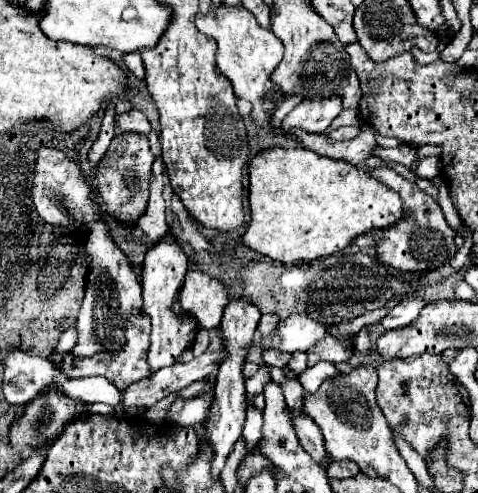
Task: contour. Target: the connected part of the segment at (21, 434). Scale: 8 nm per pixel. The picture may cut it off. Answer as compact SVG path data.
M51 391L35 397L31 403L27 403L25 415L19 417L15 423L11 423L9 439L11 439L13 449L21 451L21 453L29 453L33 449L49 447L57 439L57 433L61 433L69 425L71 417L77 417L83 413L83 407L85 407L83 403L79 403L75 399L67 399L65 395L51 393Z

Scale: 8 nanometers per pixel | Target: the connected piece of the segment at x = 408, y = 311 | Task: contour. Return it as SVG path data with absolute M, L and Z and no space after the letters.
M415 297L415 299L401 301L397 307L393 307L393 309L389 311L389 315L381 321L381 325L383 325L385 329L401 329L401 327L407 327L411 321L415 321L415 319L419 317L419 311L421 311L423 307L427 307L429 303L433 303L433 301L429 301L429 299L425 299L425 297Z

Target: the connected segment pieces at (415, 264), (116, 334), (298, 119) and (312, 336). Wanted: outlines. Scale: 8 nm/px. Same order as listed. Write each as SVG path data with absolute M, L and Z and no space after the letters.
M363 165L363 169L369 171L369 175L373 179L377 179L383 185L391 187L393 191L397 191L403 199L403 207L407 207L407 215L397 223L397 227L387 227L383 231L365 233L375 239L375 259L385 267L401 269L403 273L411 273L411 275L425 273L425 271L431 271L431 269L437 269L437 267L449 263L457 253L455 231L447 225L447 221L441 213L441 207L435 203L435 199L429 197L425 191L421 191L417 187L417 183L403 179L389 167L373 169L373 167Z
M47 147L39 149L33 183L33 199L37 213L47 223L67 227L79 241L85 243L85 249L93 259L87 275L85 299L77 319L77 343L71 349L71 353L79 357L95 355L99 351L117 351L119 347L123 347L127 319L131 313L139 313L139 307L143 305L141 285L127 257L113 243L109 229L101 221L97 205L89 199L89 195L91 193L81 175L79 165L71 163L61 151Z
M331 97L325 101L301 101L285 119L283 127L289 131L291 127L301 127L309 133L325 133L331 121L341 113L343 103L339 97Z
M291 315L279 323L279 329L263 339L263 349L281 349L287 353L307 351L317 341L329 337L329 325L321 325L307 315Z

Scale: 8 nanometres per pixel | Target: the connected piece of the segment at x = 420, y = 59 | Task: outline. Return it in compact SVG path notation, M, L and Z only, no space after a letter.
M413 47L410 50L410 53L413 55L415 61L419 65L430 64L430 63L436 61L437 59L439 59L439 53L437 51L434 51L431 53L425 53L425 52L421 51L420 49L418 49L417 47Z

